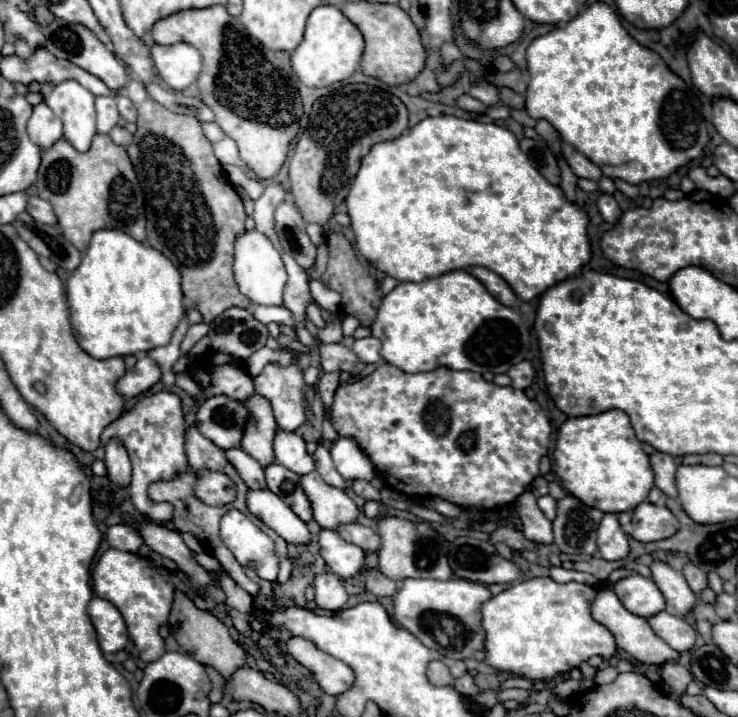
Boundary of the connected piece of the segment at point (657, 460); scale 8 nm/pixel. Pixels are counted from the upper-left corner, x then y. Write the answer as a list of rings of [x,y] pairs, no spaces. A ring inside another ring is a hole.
[[[655,453],[649,457],[651,459],[651,467],[655,471],[655,485],[671,499],[677,497],[677,487],[675,487],[675,471],[677,465],[673,461],[671,455],[667,453]]]

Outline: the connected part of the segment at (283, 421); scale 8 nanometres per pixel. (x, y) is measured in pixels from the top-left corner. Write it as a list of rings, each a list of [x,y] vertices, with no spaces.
[[[301,353],[299,357],[293,355],[293,363],[289,367],[279,365],[267,365],[257,377],[255,377],[255,393],[265,397],[275,413],[275,421],[279,429],[283,431],[297,431],[305,423],[303,415],[303,389],[307,387],[303,381],[303,369],[309,367],[309,353]]]

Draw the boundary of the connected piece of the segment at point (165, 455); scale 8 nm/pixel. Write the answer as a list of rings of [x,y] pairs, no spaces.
[[[161,391],[155,395],[143,397],[131,411],[127,411],[121,419],[113,421],[103,433],[101,441],[109,441],[111,437],[119,439],[131,459],[133,465],[133,479],[129,483],[129,493],[135,509],[151,519],[153,523],[169,523],[173,519],[173,505],[171,503],[155,503],[149,499],[147,489],[151,483],[159,481],[173,481],[181,473],[189,471],[189,463],[185,457],[185,419],[181,411],[181,399],[175,393]]]

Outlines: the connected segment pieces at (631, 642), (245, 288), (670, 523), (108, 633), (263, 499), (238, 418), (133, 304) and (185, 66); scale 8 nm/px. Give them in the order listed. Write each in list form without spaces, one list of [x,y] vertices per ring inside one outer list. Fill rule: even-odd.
[[[609,587],[599,589],[599,593],[597,593],[597,597],[595,597],[593,605],[591,605],[591,613],[593,613],[593,619],[595,619],[595,621],[599,621],[601,625],[605,625],[605,627],[613,633],[613,637],[615,637],[615,641],[617,641],[617,647],[623,649],[623,651],[627,651],[627,653],[629,653],[633,659],[637,659],[639,663],[663,665],[663,663],[669,663],[669,661],[679,661],[681,655],[679,655],[675,649],[671,649],[665,641],[661,641],[661,637],[657,637],[657,633],[651,629],[651,625],[647,623],[647,619],[629,613],[629,611],[621,605],[621,601],[619,601],[619,597],[613,593],[613,589],[609,589]]]
[[[245,231],[235,241],[235,263],[233,263],[235,281],[245,297],[251,299],[253,305],[265,307],[281,307],[283,305],[283,289],[287,283],[285,265],[281,253],[273,247],[273,243],[259,231]]]
[[[649,501],[637,505],[637,509],[633,511],[631,525],[633,525],[631,537],[643,543],[667,539],[675,535],[679,529],[679,521],[667,507],[657,507]]]
[[[93,597],[89,603],[89,615],[97,631],[97,641],[103,653],[117,653],[125,649],[129,635],[125,621],[117,607],[101,597]]]
[[[269,489],[249,491],[249,511],[293,545],[309,545],[311,531],[275,493]]]
[[[227,395],[209,397],[201,403],[197,413],[197,427],[221,449],[235,449],[243,437],[243,425],[249,417],[249,409]]]
[[[101,229],[93,233],[81,265],[67,281],[67,301],[73,335],[81,349],[95,359],[125,357],[167,345],[175,327],[179,325],[179,319],[183,317],[183,291],[177,267],[167,257],[161,257],[157,249],[135,241],[127,233],[117,233],[115,229]]]
[[[177,43],[169,47],[153,45],[151,57],[159,77],[175,91],[187,89],[191,83],[195,83],[201,71],[201,57],[189,43]]]

